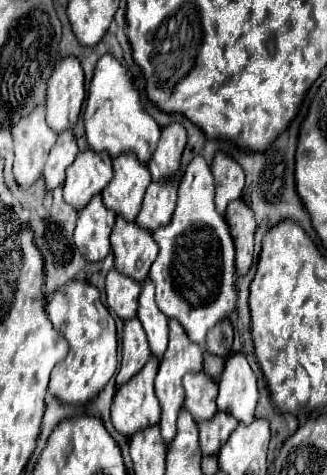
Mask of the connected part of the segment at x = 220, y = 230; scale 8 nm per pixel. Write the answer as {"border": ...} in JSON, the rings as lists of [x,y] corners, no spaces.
{"border":[[[195,156],[181,178],[177,208],[171,222],[153,232],[159,244],[159,256],[149,272],[155,284],[159,310],[163,310],[167,318],[179,320],[189,340],[201,346],[215,324],[231,318],[239,298],[235,286],[235,246],[225,218],[215,210],[214,195],[211,168],[203,156]]]}

